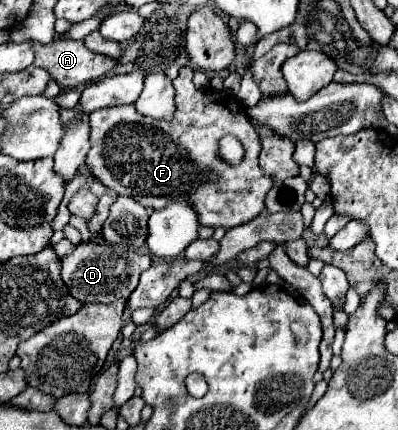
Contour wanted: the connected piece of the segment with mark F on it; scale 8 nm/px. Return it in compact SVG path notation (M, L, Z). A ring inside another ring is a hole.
M183 66L179 76L173 80L175 86L175 114L169 122L165 120L153 120L149 116L143 116L135 110L135 106L113 106L113 108L101 108L89 114L91 118L91 150L87 154L87 166L91 174L105 184L107 188L115 190L119 196L131 196L145 208L161 210L169 202L177 198L189 198L193 206L197 206L201 226L211 228L233 228L241 226L249 220L253 220L257 214L265 210L265 196L273 184L271 178L265 178L261 174L261 168L257 164L261 142L257 138L257 132L253 130L249 118L243 112L243 106L237 102L237 98L229 92L217 92L217 90L197 90L193 86L193 68ZM225 134L237 134L241 138L241 144L245 146L245 162L241 166L225 166L221 158L217 158L217 138Z

